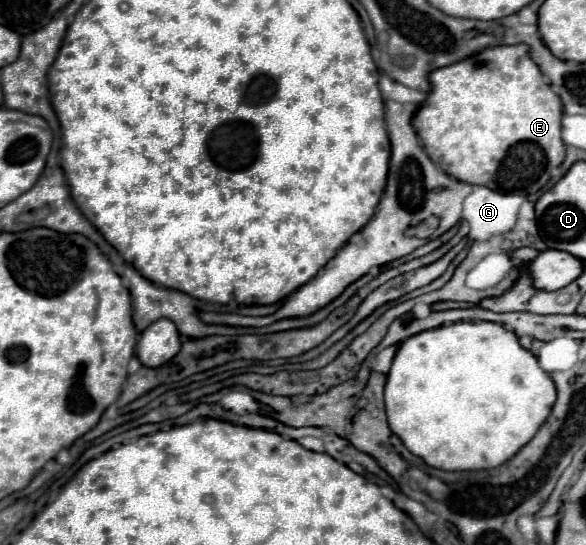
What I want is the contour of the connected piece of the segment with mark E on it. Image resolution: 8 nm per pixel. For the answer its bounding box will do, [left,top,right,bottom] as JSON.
[412,44,566,196]

